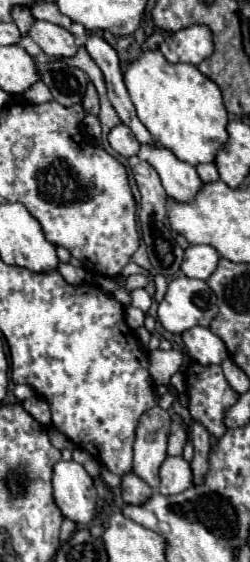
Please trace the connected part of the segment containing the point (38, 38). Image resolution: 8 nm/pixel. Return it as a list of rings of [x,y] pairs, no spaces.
[[[45,20],[33,22],[33,26],[29,28],[29,38],[33,38],[45,54],[55,58],[69,58],[77,52],[75,38],[65,28]]]

